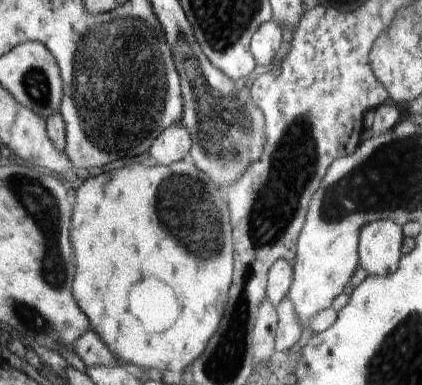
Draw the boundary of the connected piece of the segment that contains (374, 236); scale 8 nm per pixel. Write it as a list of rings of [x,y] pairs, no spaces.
[[[378,220],[361,229],[358,242],[359,264],[367,276],[387,276],[397,270],[403,244],[402,226],[393,220]]]

